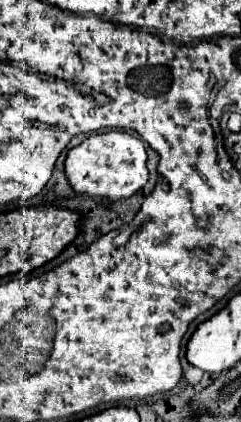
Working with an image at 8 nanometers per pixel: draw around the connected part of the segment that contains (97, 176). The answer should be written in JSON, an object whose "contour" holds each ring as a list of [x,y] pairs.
{"contour":[[[110,130],[110,132],[94,134],[68,152],[64,172],[68,176],[70,186],[78,190],[78,194],[122,200],[138,192],[148,182],[146,148],[140,138],[126,132]]]}

